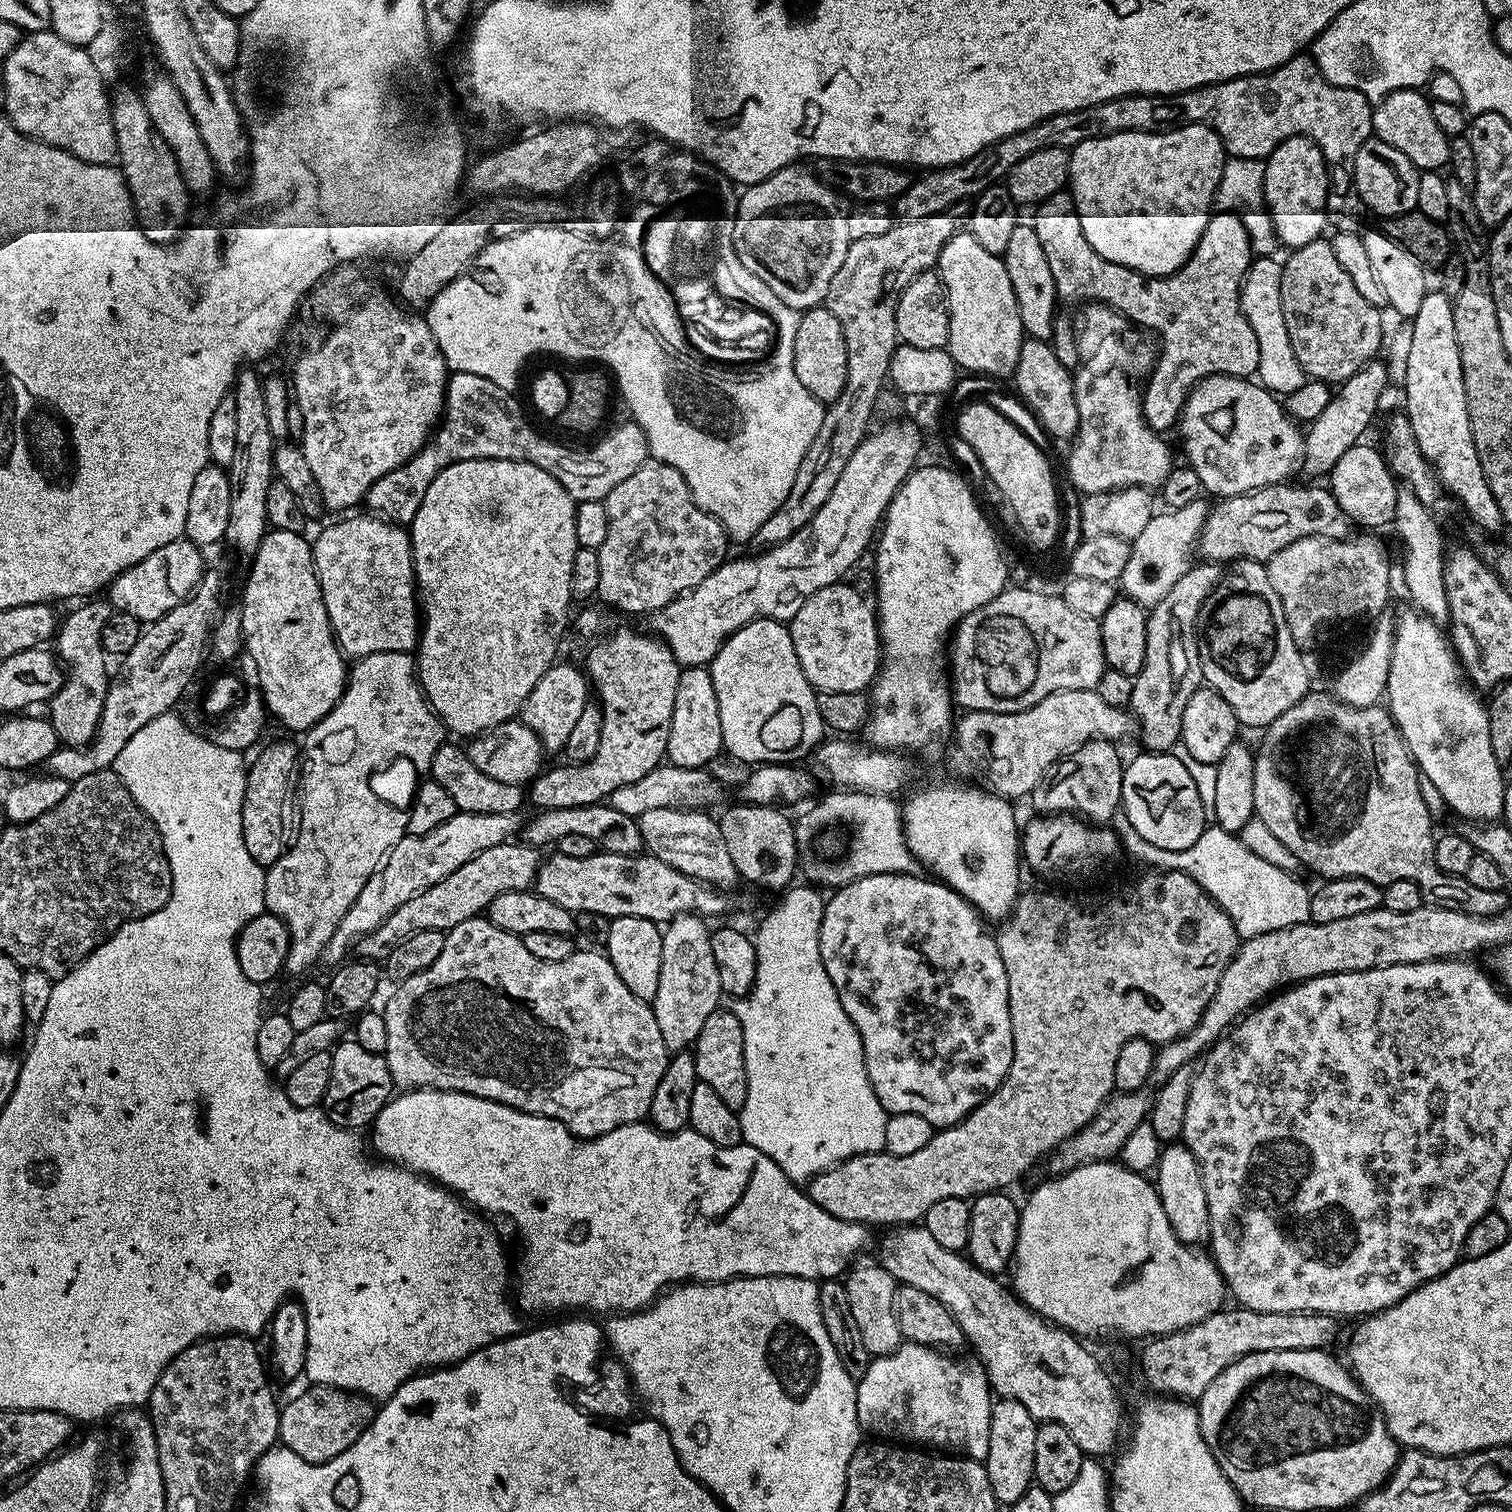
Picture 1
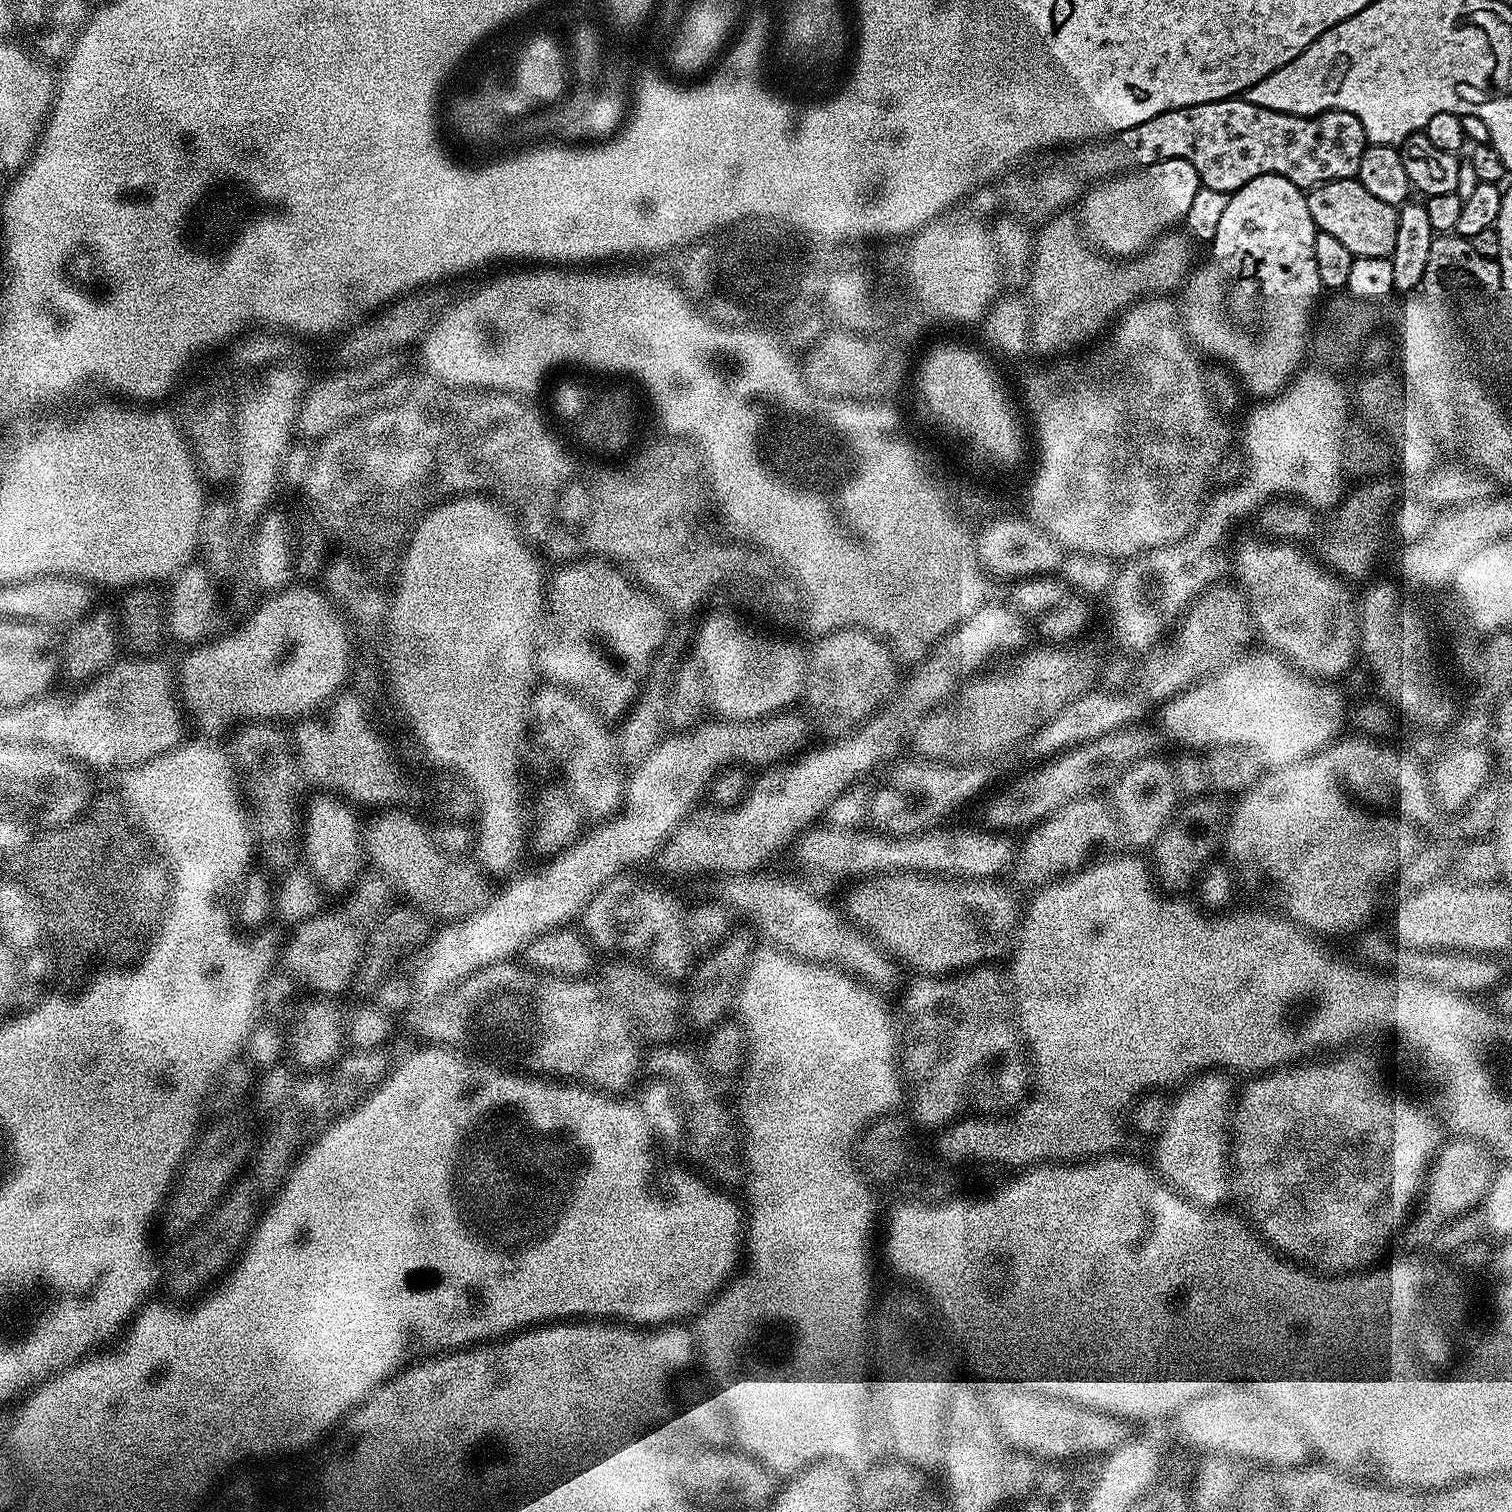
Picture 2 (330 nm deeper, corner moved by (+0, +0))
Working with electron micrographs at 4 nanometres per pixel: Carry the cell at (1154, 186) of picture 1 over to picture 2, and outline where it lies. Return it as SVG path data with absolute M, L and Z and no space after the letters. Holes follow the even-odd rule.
M1163 160L1154 166L1139 168L1136 172L1126 172L1111 180L1102 180L1091 185L1092 188L1079 201L1078 223L1093 248L1112 258L1131 258L1144 251L1158 236L1175 229L1185 219L1187 210L1202 187L1194 166L1185 160Z

